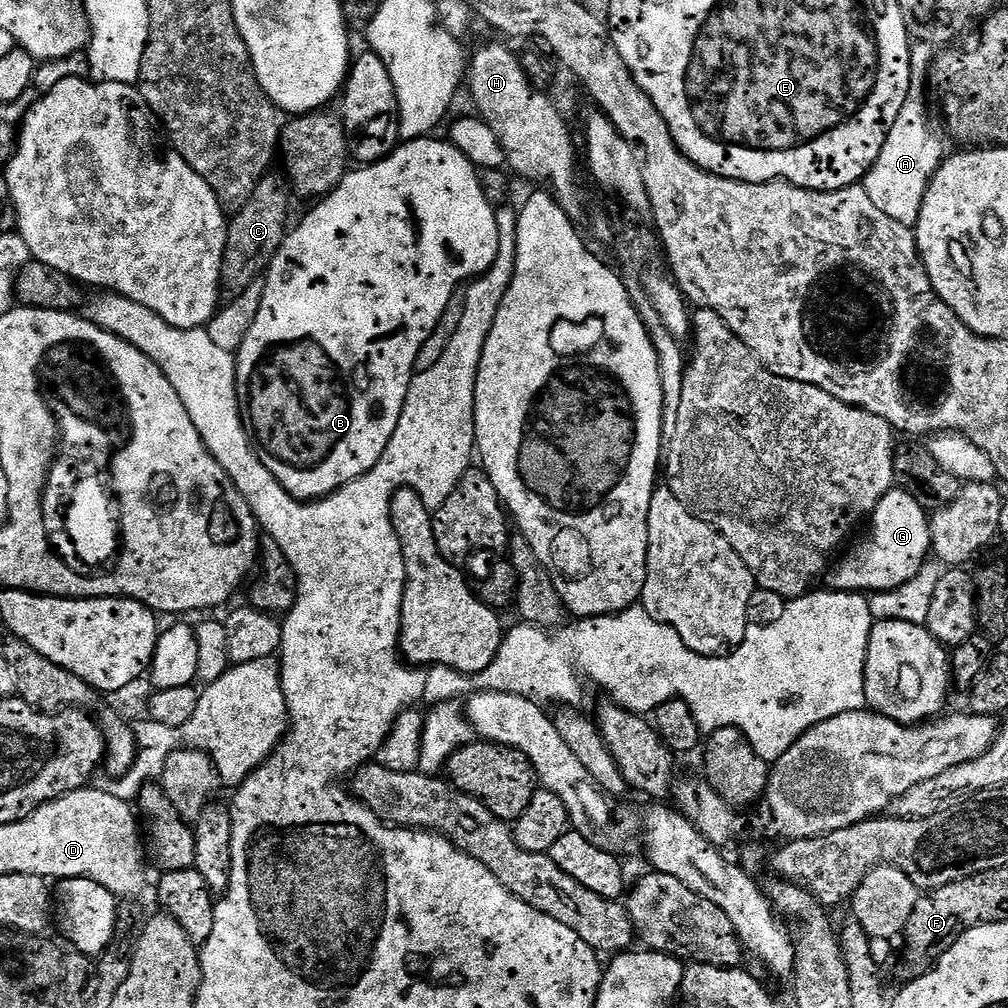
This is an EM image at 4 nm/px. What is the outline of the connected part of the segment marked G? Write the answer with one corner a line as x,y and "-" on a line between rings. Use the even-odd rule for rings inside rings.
900,486
884,495
882,502
872,511
871,524
872,533
853,552
845,551
839,557
840,565
831,569
831,587
835,591
861,594
894,591
910,582
930,560
932,522
929,513
924,513
923,506

